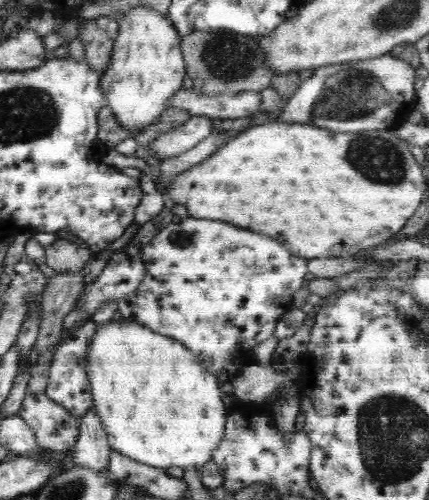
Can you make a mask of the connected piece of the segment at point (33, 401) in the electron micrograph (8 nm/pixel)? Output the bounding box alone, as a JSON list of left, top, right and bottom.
[17,393,81,455]

